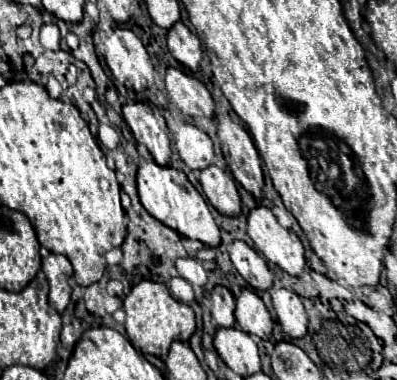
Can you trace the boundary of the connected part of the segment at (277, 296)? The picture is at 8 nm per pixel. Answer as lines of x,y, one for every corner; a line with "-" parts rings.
269,289
269,293
283,331
289,337
303,337
307,333
307,311
299,295
289,289

